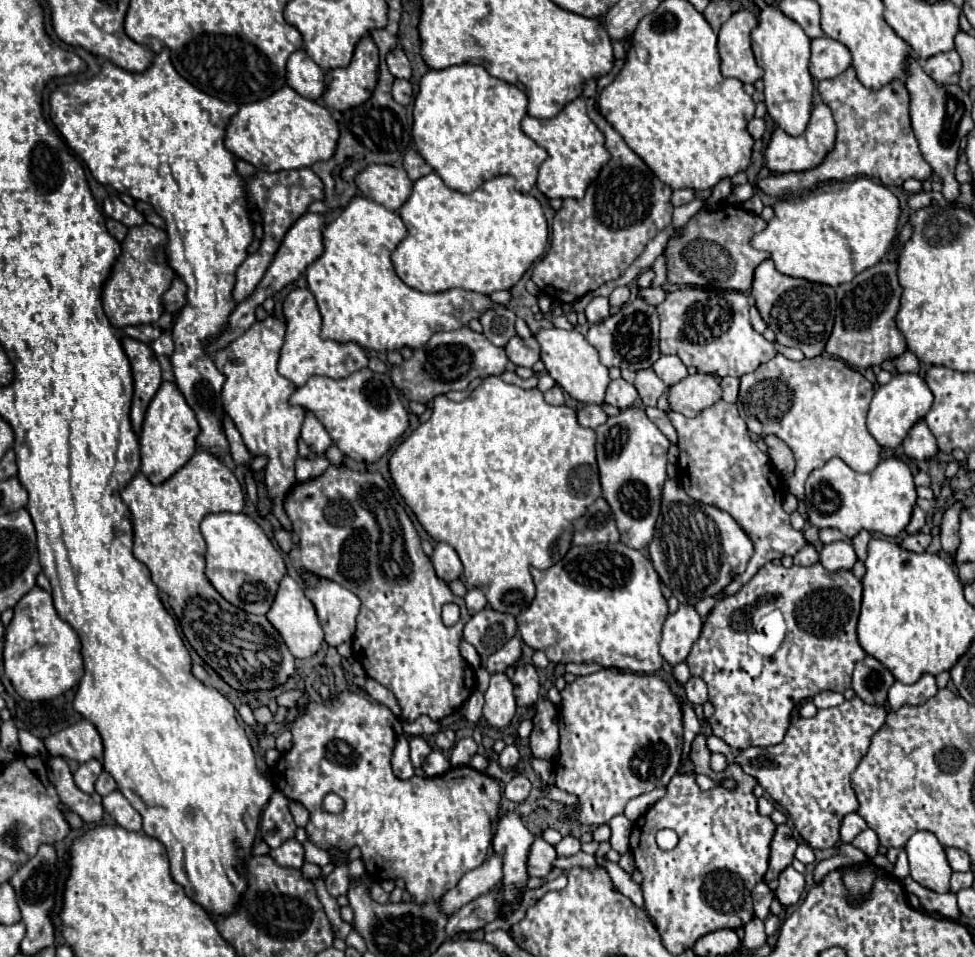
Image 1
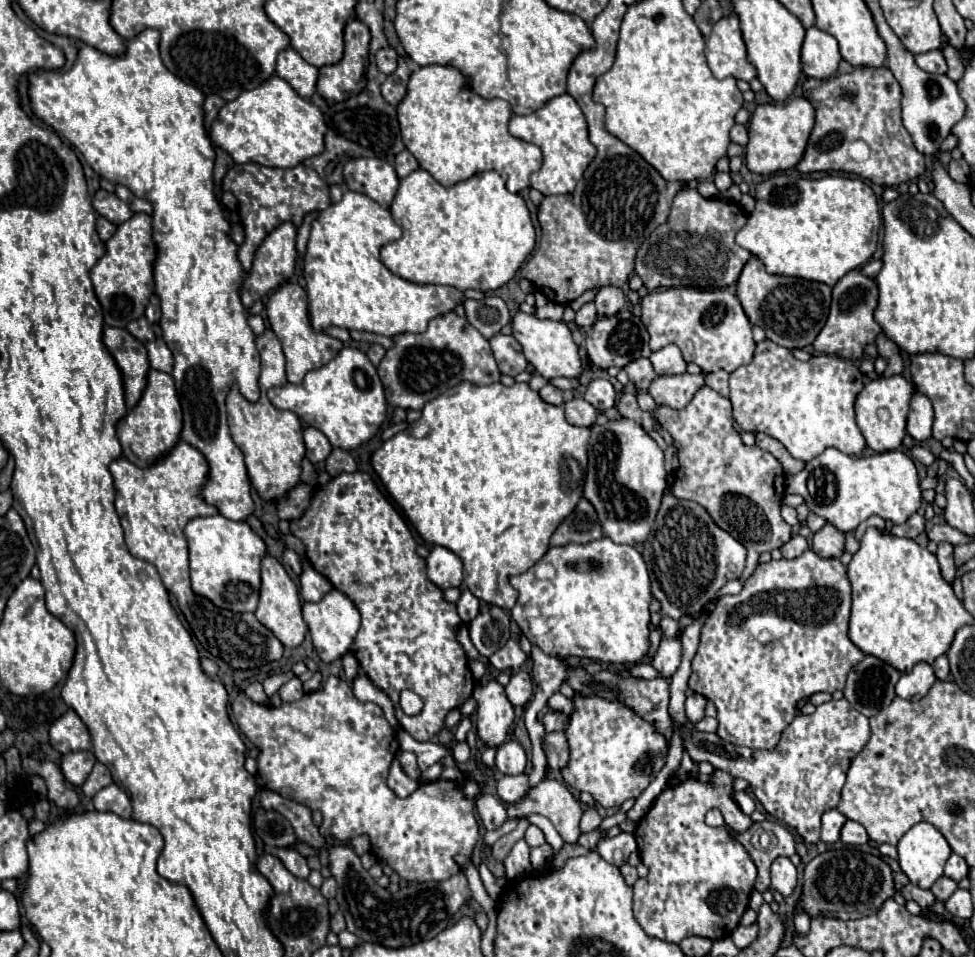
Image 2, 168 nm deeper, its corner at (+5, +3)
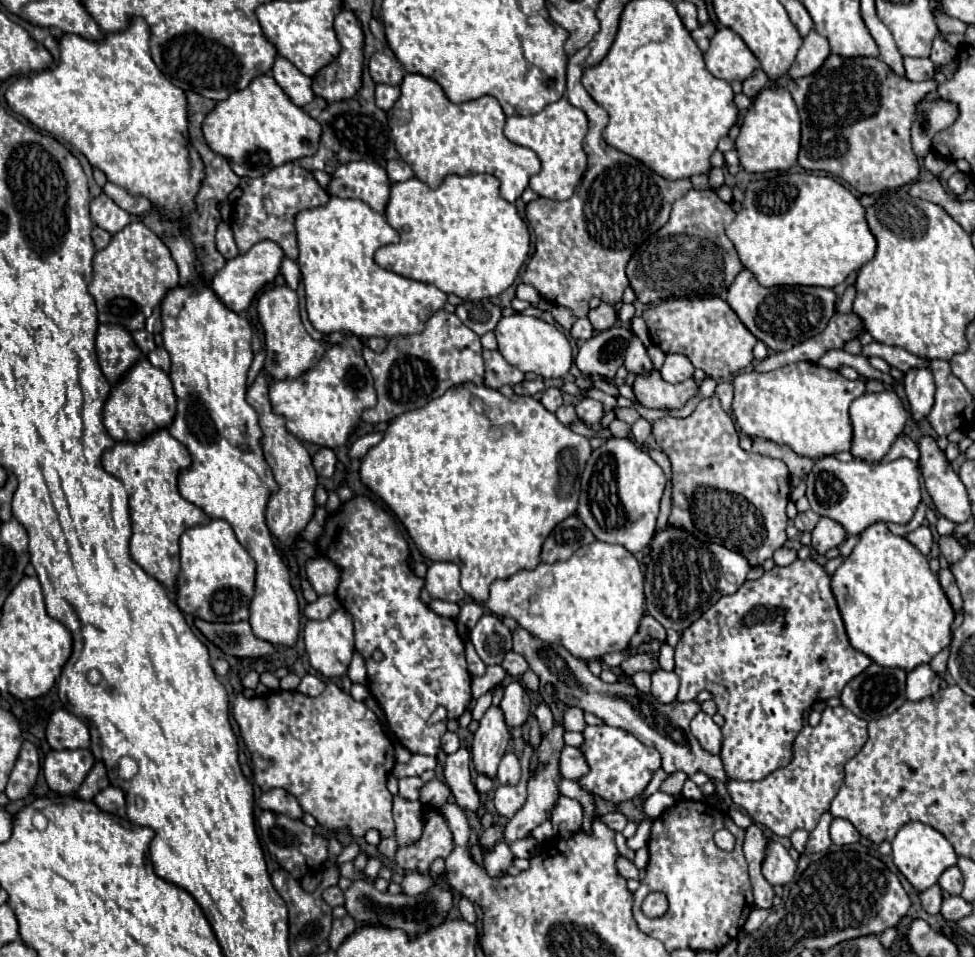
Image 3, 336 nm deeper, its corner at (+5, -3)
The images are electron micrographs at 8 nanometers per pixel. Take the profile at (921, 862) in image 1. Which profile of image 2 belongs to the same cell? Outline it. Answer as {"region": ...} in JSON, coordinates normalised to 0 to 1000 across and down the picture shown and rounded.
{"region":[[[943,859],[920,880],[920,890],[922,905],[930,917],[943,928],[955,928],[967,915],[975,886],[959,863]]]}

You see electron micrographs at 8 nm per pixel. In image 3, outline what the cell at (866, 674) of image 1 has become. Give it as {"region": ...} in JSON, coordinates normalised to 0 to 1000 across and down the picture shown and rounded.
{"region":[[[893,694],[881,706],[877,706],[863,723],[863,734],[869,742],[873,742],[879,750],[899,752],[916,746],[928,734],[928,700],[922,698],[906,698],[902,694]]]}

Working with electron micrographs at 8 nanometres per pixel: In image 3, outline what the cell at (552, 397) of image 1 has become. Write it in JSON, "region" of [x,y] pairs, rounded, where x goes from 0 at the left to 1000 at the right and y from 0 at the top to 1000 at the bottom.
{"region":[[[565,403],[557,410],[557,416],[555,416],[555,422],[563,428],[563,431],[571,431],[571,426],[577,422],[576,410],[573,405]]]}

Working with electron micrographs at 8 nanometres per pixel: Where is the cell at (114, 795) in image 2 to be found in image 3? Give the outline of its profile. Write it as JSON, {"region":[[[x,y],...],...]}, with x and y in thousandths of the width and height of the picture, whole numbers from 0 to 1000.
{"region":[[[112,821],[112,823],[104,825],[104,830],[99,830],[99,834],[95,834],[95,838],[108,848],[128,855],[128,830],[124,823]]]}

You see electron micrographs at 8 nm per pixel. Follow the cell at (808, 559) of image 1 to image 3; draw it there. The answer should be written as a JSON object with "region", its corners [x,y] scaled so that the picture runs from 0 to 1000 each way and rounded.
{"region":[[[803,571],[801,575],[795,577],[793,585],[795,585],[797,591],[809,591],[811,587],[817,585],[817,575],[815,575],[815,573],[807,573],[807,571]]]}

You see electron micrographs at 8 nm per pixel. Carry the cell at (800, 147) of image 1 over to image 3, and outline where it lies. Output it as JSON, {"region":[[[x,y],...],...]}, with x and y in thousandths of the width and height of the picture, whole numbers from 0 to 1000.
{"region":[[[801,90],[781,94],[762,123],[760,138],[754,150],[760,173],[766,180],[811,178],[817,171],[817,161],[822,150],[822,123],[817,119],[817,109],[813,107],[809,94]]]}

